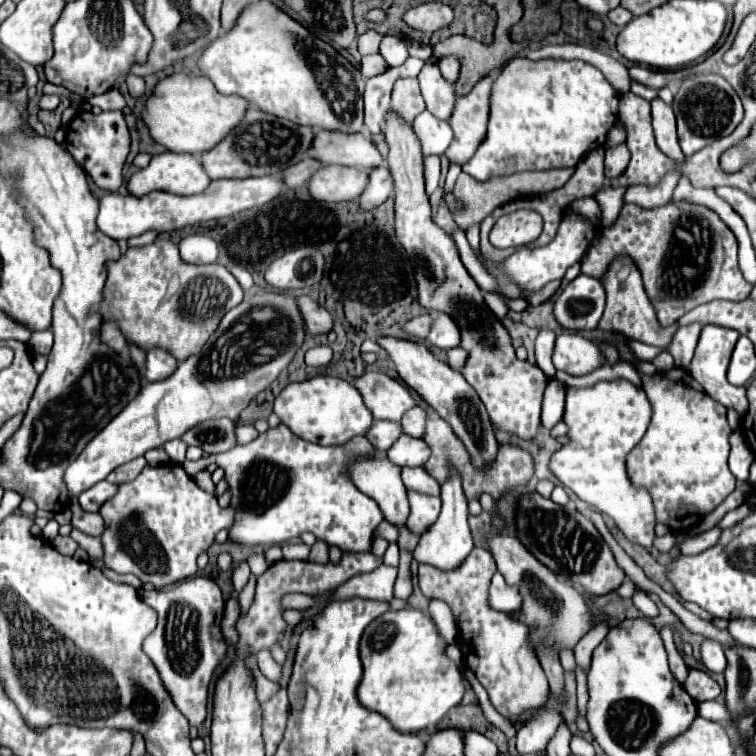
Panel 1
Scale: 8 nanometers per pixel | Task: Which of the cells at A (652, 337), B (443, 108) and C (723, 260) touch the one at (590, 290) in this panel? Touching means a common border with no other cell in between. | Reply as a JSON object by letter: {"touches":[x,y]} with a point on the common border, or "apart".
{"A":{"touches":[604,302]},"B":"apart","C":{"touches":[590,275]}}

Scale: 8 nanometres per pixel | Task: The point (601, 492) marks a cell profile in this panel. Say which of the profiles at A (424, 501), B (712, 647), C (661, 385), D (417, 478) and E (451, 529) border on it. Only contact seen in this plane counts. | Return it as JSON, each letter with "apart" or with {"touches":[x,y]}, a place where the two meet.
{"A":"apart","B":"apart","C":{"touches":[631,450]},"D":"apart","E":"apart"}

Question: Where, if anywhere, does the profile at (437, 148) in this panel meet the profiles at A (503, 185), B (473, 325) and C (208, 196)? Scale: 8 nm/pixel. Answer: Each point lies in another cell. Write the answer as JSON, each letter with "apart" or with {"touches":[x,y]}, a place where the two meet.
{"A":"apart","B":{"touches":[417,140]},"C":"apart"}

